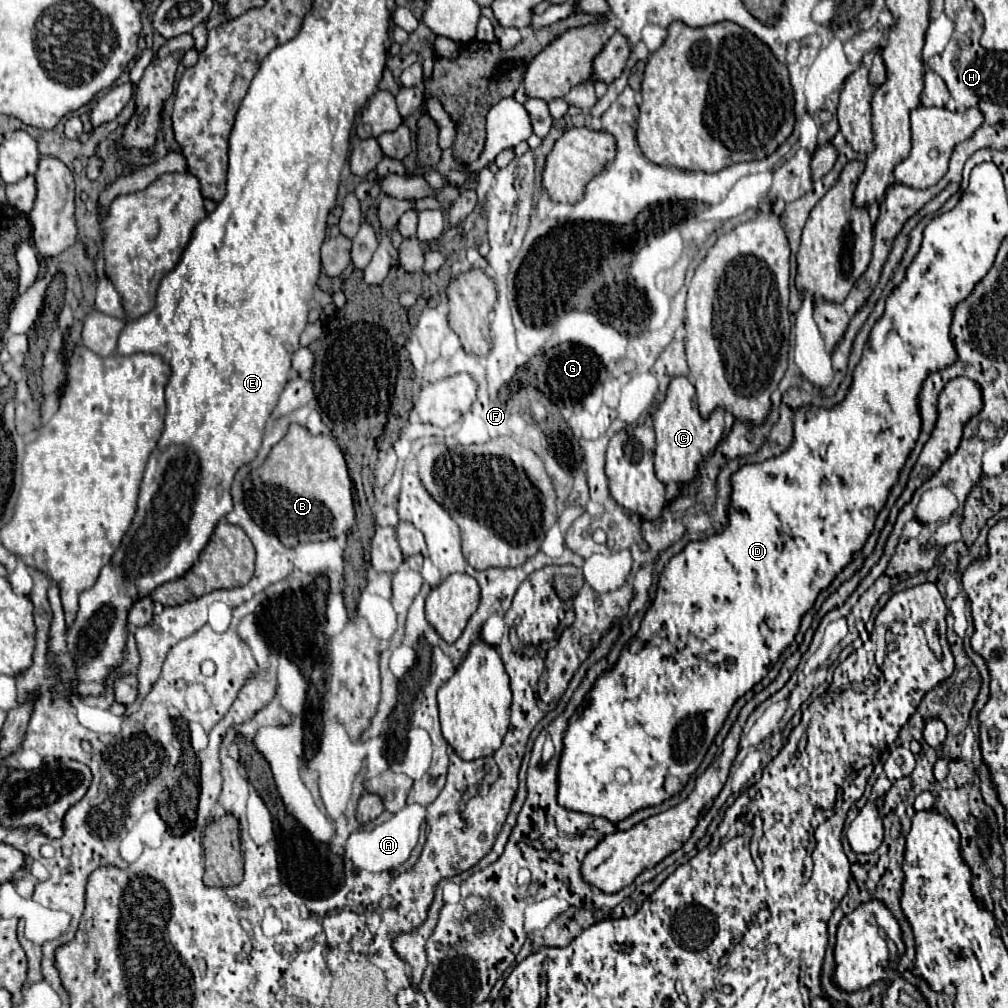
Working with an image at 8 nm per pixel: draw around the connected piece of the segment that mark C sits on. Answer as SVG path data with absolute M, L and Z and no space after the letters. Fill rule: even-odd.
M686 376L670 378L664 400L654 412L654 430L656 430L656 476L668 482L688 484L698 468L702 466L704 456L708 456L722 440L724 432L724 410L716 408L708 418L702 418L696 404L696 392Z

